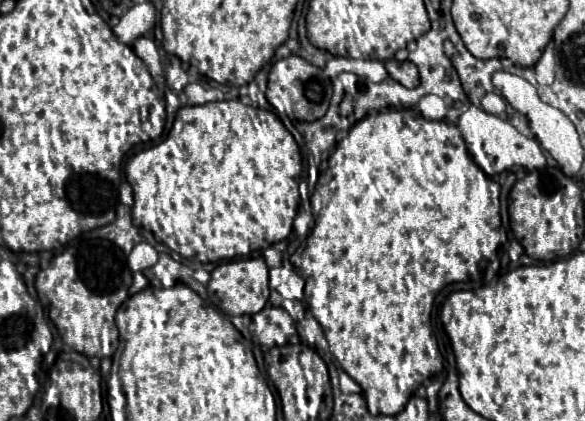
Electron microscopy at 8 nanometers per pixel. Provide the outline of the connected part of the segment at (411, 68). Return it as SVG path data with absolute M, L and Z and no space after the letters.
M389 59L389 61L385 61L385 67L387 67L387 71L389 71L389 75L395 79L395 81L399 81L399 83L403 83L405 87L409 87L409 89L415 89L417 85L419 85L419 69L411 63L411 61L397 61L397 59Z

